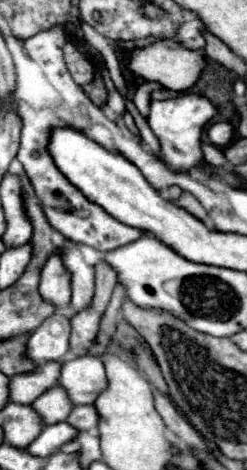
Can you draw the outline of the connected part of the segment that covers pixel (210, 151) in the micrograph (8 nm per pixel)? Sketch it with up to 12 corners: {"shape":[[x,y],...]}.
{"shape":[[204,144],[204,158],[210,166],[222,168],[222,148],[214,144]]}

